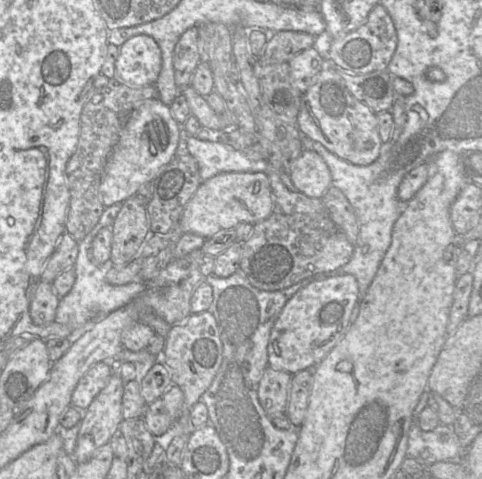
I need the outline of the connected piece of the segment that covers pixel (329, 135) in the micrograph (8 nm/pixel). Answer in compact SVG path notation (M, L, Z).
M323 68L314 78L314 83L303 93L297 127L302 135L319 142L340 159L354 165L366 166L371 164L378 158L382 147L378 132L377 115L348 91L338 73L328 68Z

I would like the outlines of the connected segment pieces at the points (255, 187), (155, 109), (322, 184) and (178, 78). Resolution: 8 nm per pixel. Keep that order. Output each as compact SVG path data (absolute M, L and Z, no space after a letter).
M221 172L200 183L184 207L179 219L179 228L182 233L191 233L206 239L239 223L254 225L266 219L271 212L271 186L265 173Z
M159 98L146 100L131 112L102 173L100 198L104 207L123 203L134 196L142 184L150 182L160 168L170 162L178 147L180 127L181 125L173 119L169 106L162 103Z
M303 150L291 166L289 177L297 190L310 198L321 199L331 186L331 174L316 152Z
M192 27L181 35L173 53L174 80L181 93L191 84L194 71L200 62L198 28Z

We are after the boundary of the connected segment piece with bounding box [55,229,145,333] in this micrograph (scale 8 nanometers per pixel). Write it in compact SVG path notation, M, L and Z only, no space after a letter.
M92 229L91 232L79 241L79 253L74 264L76 273L75 283L72 289L62 298L56 312L55 322L67 325L73 333L81 333L85 328L90 328L101 321L111 312L125 306L145 289L143 282L131 282L125 285L112 285L106 280L106 273L112 268L111 260L103 265L97 265L92 261L92 241L100 229Z

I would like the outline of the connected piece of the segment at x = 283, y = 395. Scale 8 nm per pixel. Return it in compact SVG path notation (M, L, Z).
M267 366L258 386L258 399L261 407L268 415L285 413L291 374Z

